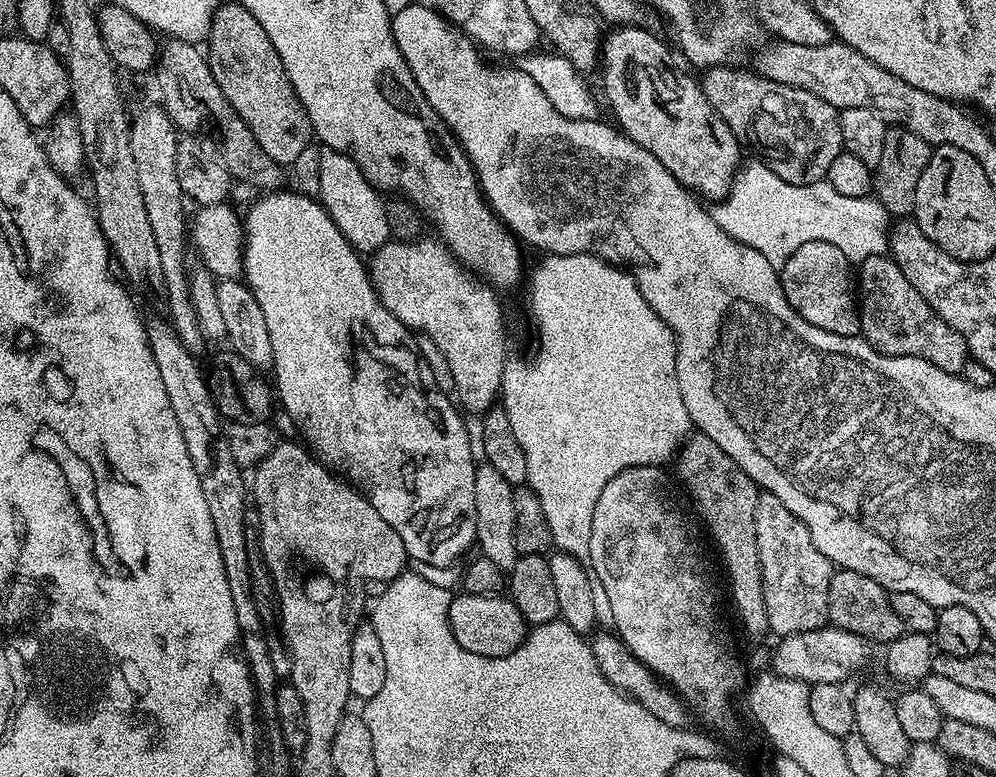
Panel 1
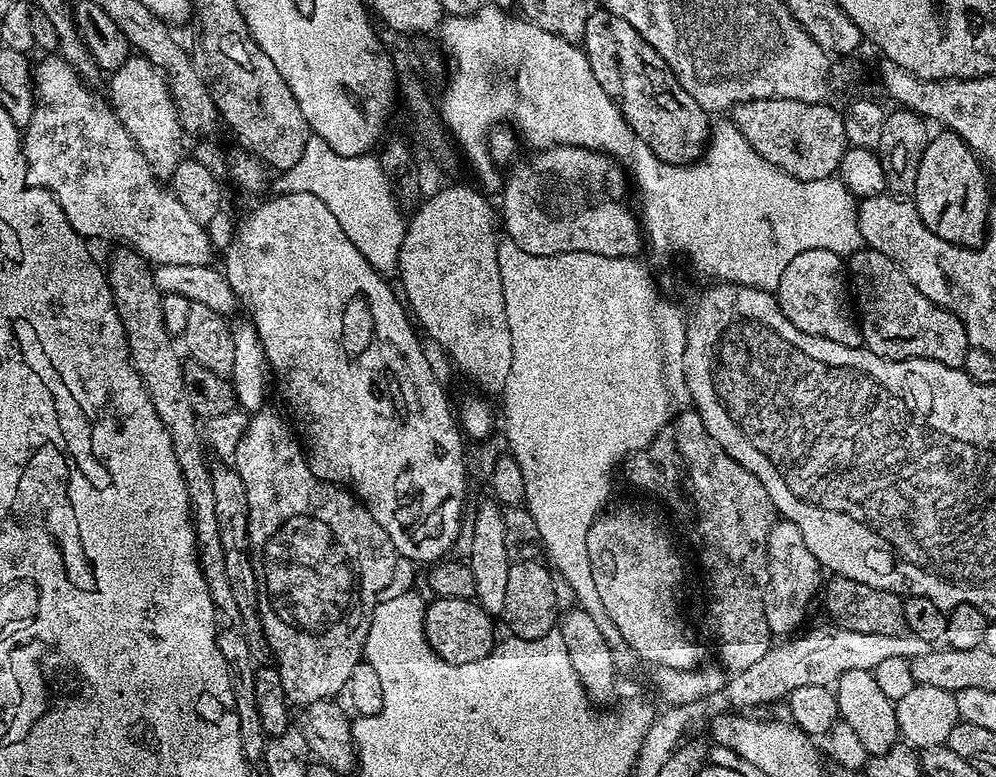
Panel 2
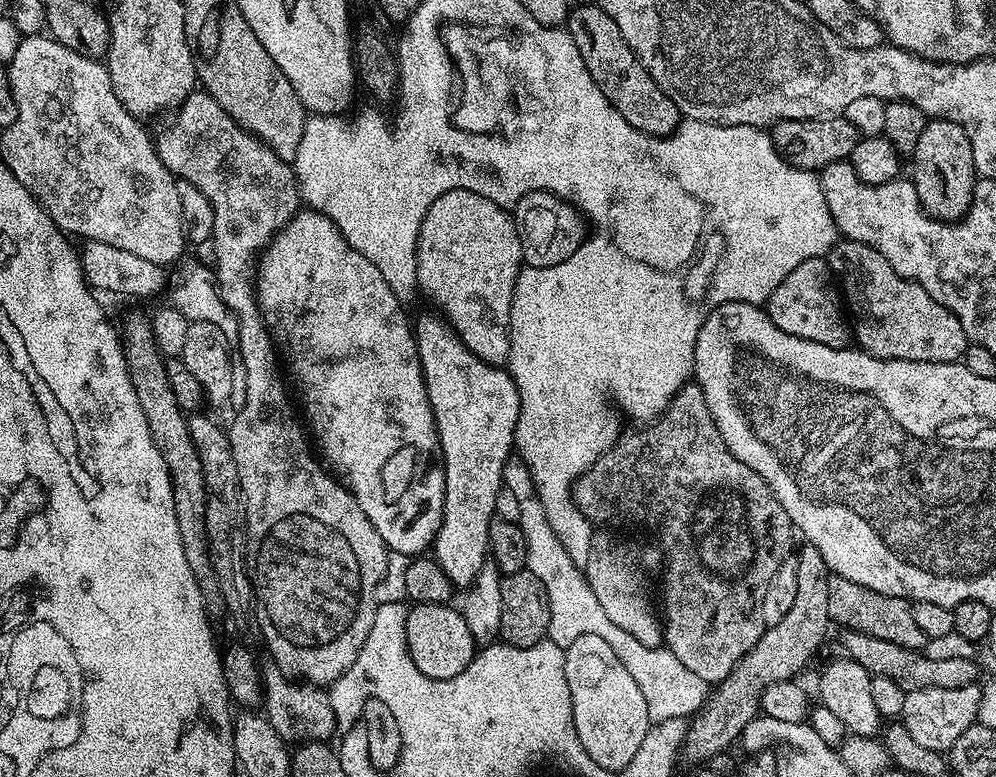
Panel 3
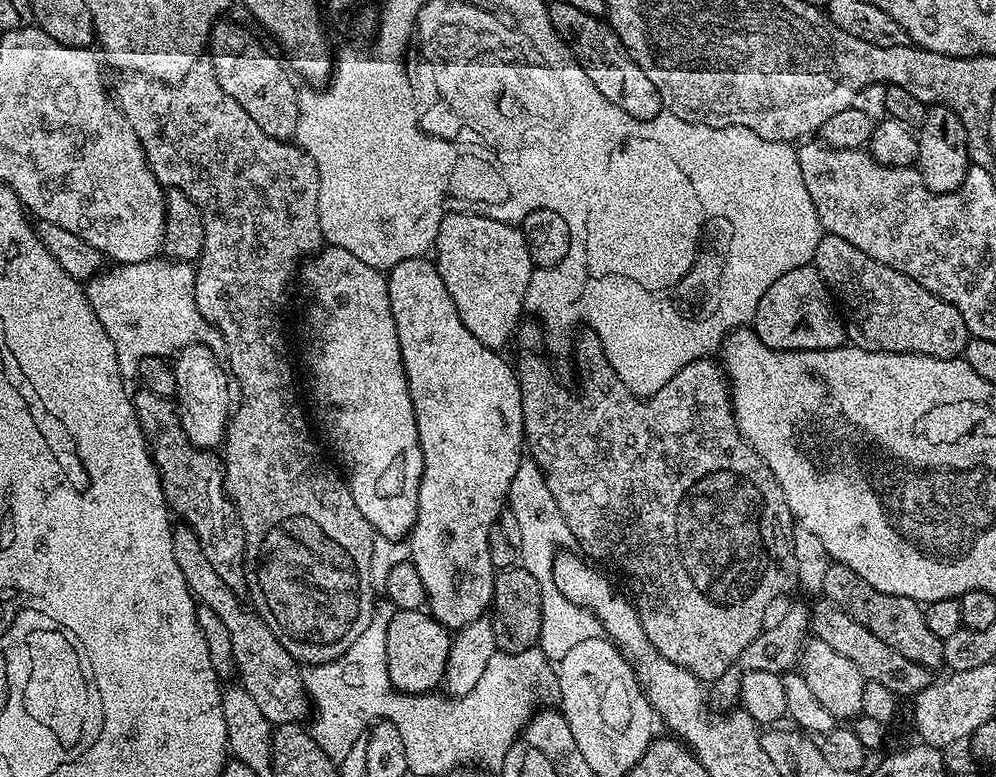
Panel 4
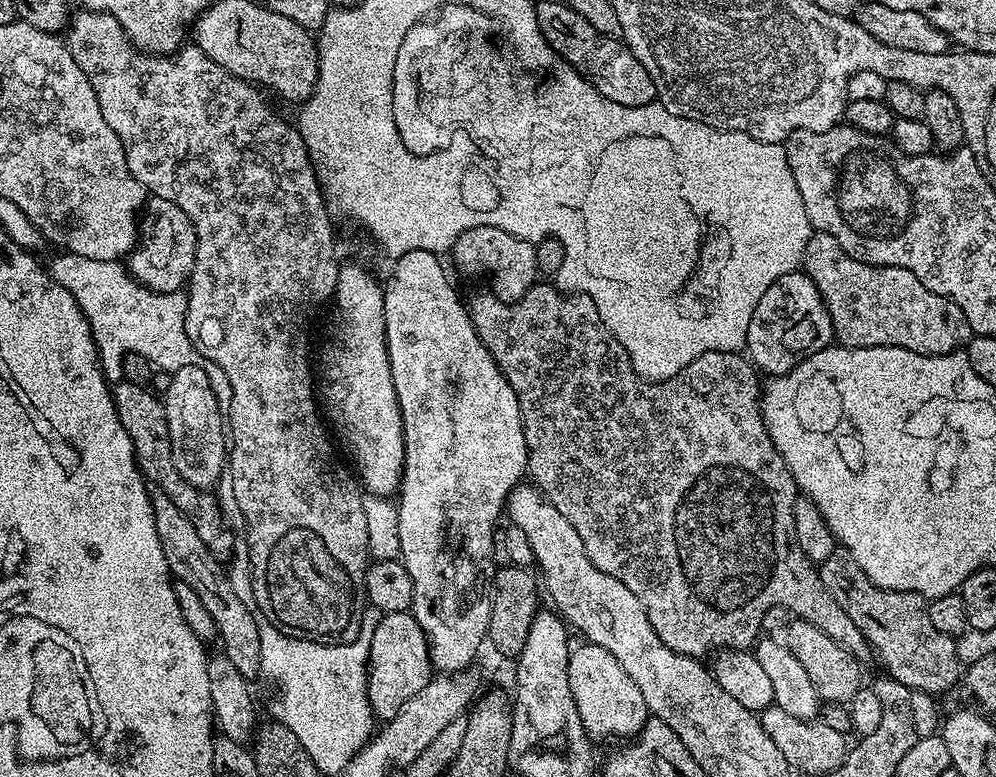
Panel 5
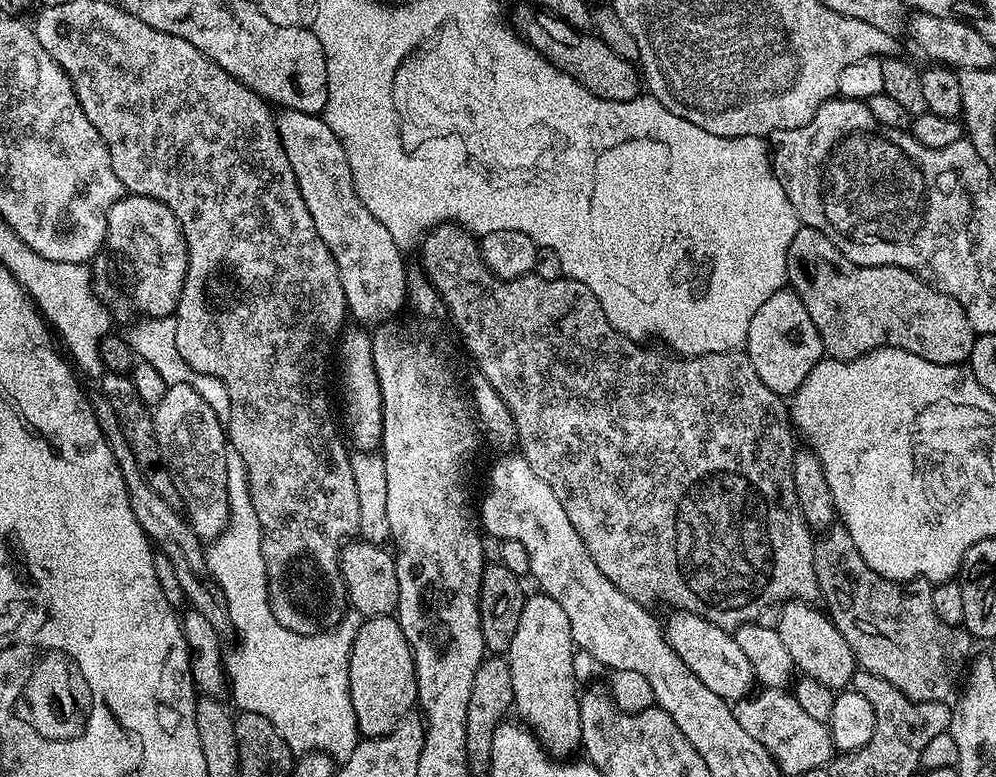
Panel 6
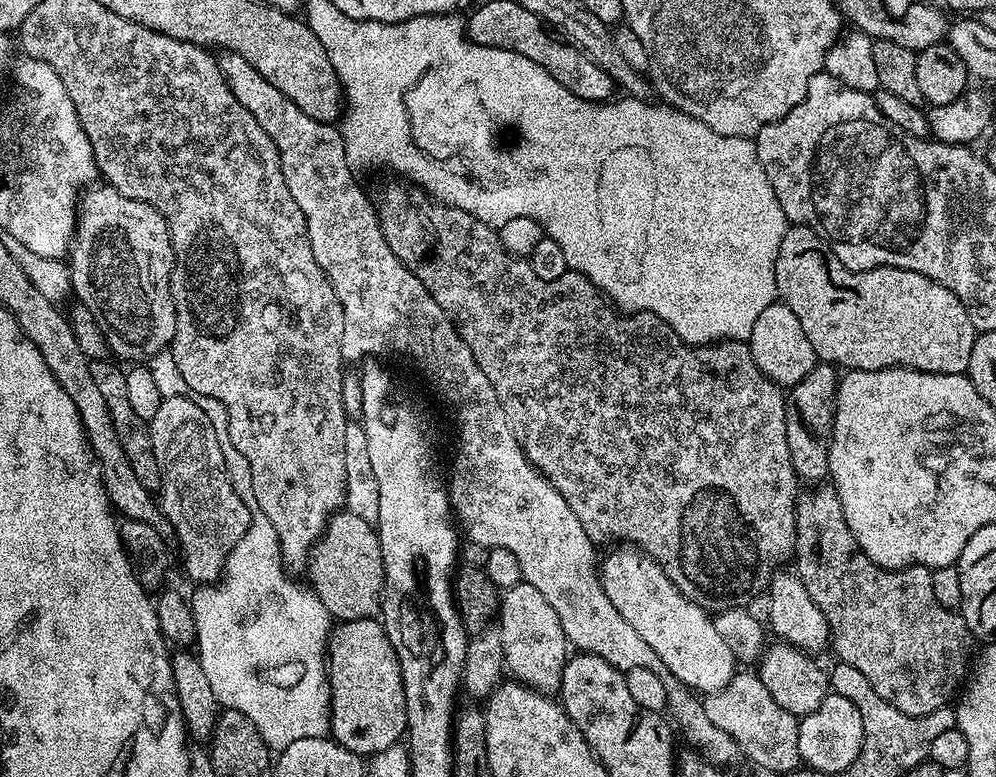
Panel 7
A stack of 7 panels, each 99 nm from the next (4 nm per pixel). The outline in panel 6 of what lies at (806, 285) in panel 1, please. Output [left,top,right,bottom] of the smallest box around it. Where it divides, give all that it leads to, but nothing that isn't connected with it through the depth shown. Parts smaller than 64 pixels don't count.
[746,286,825,398]

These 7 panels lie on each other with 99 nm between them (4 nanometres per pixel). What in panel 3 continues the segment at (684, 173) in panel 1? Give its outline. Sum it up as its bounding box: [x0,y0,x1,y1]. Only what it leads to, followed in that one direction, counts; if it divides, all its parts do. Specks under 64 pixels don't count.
[566,3,682,136]

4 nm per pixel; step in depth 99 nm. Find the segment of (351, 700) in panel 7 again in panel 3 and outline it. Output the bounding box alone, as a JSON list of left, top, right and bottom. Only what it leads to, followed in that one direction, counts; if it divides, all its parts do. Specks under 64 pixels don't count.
[406,604,478,680]

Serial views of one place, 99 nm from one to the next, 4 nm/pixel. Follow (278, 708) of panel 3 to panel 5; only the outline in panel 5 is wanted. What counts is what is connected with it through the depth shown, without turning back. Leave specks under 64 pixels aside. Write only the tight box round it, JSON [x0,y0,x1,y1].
[148,487,260,677]

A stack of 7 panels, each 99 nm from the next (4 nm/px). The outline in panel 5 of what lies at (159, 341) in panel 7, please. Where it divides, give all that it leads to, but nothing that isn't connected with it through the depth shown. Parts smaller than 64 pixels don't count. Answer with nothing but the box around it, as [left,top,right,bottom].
[127,196,196,292]

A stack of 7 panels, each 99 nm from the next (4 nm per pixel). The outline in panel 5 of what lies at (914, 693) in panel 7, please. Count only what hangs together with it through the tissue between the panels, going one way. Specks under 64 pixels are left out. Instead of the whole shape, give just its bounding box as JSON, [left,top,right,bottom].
[818,550,962,694]

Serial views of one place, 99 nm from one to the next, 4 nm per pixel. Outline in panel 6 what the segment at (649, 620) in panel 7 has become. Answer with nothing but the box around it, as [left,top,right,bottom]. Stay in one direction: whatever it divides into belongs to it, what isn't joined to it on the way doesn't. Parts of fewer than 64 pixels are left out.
[662,610,756,702]

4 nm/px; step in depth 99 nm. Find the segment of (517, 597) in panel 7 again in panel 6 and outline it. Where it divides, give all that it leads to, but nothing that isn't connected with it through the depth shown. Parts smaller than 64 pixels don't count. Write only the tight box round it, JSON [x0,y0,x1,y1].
[506,592,581,758]

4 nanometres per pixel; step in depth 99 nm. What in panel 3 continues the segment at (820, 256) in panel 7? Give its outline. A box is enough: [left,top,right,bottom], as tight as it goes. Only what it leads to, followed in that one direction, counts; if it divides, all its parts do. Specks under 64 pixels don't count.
[826,238,970,364]

